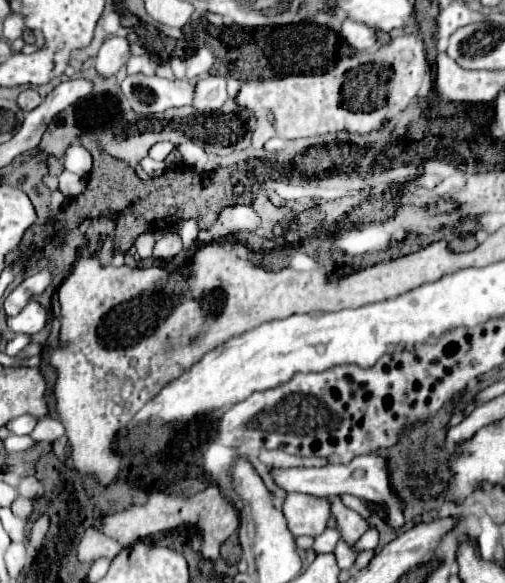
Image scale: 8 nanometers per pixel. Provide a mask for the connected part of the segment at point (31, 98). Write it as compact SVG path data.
M28 88L28 90L20 92L20 96L18 96L18 106L20 106L24 112L34 110L40 102L42 102L42 96L40 96L34 88Z

